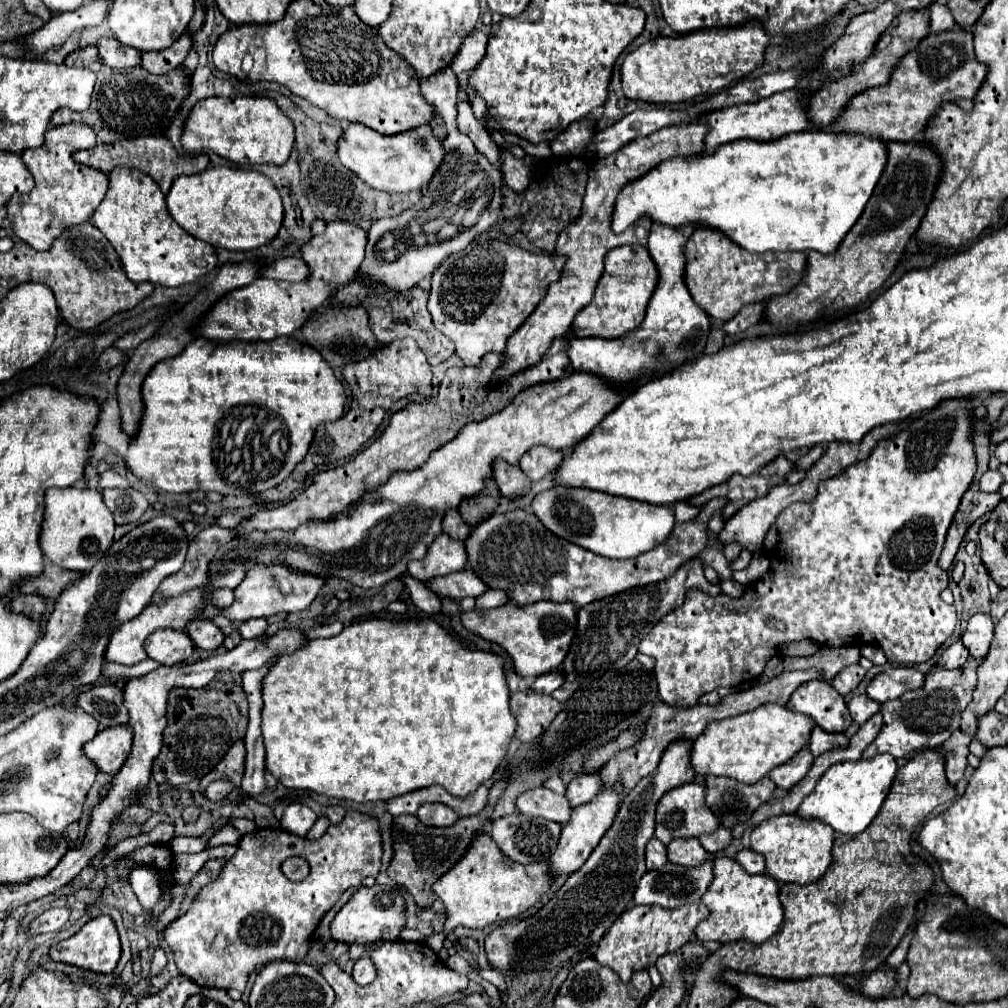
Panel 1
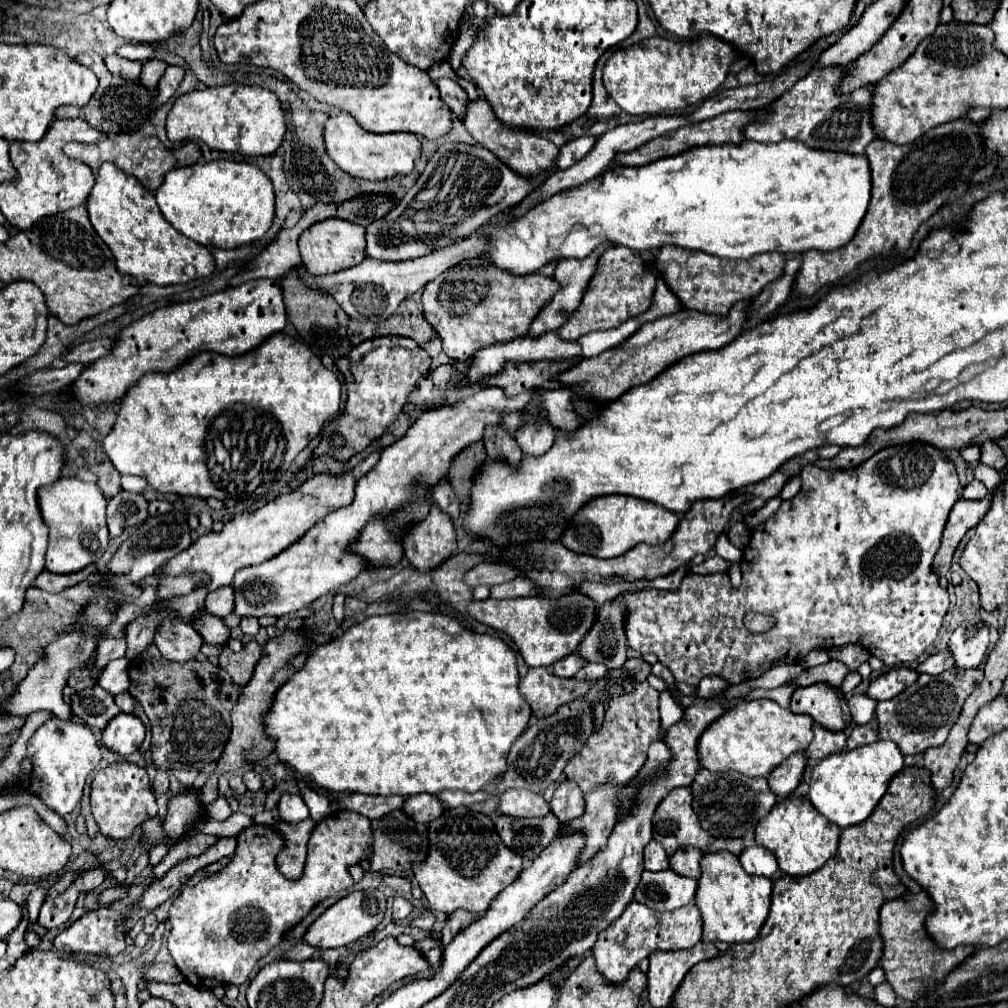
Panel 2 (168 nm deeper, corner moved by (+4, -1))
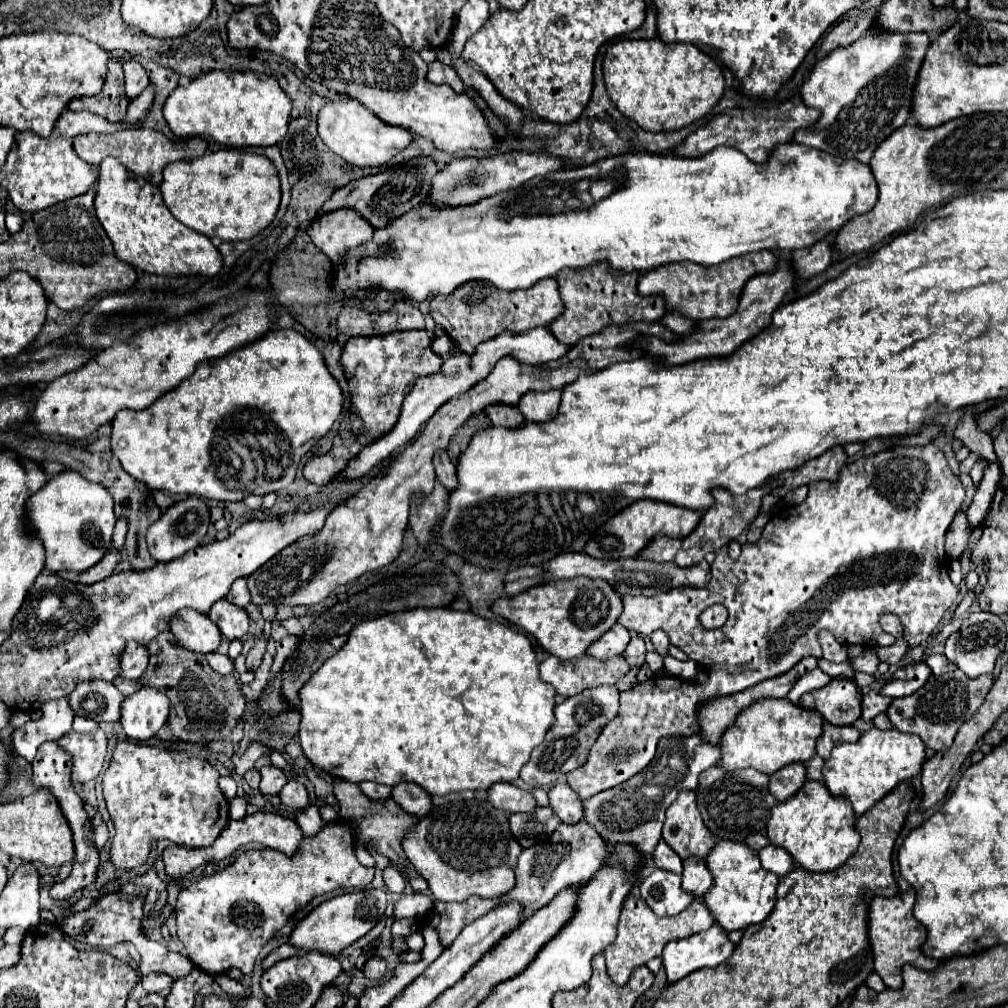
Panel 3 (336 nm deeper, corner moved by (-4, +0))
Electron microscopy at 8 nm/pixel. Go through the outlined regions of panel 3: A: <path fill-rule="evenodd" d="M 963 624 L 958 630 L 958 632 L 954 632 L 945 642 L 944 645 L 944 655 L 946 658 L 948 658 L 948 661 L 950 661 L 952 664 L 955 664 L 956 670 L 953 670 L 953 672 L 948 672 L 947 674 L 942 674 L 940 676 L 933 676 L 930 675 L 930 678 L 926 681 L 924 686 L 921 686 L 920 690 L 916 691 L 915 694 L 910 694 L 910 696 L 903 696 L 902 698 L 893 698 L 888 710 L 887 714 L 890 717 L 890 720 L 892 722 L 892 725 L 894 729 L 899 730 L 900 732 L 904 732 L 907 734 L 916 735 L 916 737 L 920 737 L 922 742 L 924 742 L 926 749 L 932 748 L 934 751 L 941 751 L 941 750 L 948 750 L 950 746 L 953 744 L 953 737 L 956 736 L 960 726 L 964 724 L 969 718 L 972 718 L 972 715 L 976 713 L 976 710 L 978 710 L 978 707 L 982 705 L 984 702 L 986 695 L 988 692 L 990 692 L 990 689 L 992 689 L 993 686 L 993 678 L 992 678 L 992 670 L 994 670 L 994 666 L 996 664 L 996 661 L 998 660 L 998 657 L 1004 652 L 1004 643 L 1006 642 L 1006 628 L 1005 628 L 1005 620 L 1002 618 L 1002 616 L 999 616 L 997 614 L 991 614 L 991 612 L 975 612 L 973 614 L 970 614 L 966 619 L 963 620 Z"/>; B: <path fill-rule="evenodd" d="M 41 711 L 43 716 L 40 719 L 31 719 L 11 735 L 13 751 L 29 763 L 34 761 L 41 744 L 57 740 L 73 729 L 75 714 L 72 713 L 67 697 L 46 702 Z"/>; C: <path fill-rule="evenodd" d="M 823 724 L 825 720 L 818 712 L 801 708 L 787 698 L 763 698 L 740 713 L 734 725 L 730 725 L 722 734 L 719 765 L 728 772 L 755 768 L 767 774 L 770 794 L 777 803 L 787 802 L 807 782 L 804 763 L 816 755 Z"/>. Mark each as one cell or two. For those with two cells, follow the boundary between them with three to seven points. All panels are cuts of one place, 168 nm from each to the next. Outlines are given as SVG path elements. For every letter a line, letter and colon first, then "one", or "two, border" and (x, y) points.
A: two, border (956, 667), (968, 677), (982, 674), (990, 675)
B: one
C: two, border (803, 763), (794, 761), (783, 765), (769, 777)

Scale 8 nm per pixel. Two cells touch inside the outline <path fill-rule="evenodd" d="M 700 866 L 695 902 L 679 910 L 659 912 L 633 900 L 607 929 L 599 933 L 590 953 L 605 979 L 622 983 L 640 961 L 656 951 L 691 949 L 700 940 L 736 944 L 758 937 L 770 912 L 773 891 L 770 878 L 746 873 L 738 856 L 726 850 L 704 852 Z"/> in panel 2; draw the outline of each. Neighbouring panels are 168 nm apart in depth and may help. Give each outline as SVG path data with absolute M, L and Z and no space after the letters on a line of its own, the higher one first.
M726 850L704 852L700 866L701 876L697 880L695 905L703 922L702 941L736 944L756 939L770 912L773 891L770 878L746 873L738 856Z
M631 901L624 912L619 915L607 929L599 933L595 945L591 949L591 954L595 957L596 967L598 972L608 979L611 983L622 983L628 978L630 971L637 967L638 963L646 959L656 951L676 951L682 949L691 949L696 943L702 940L703 922L701 913L696 907L695 902L690 905L680 907L679 910L659 912L654 911L651 907L638 903L638 901Z

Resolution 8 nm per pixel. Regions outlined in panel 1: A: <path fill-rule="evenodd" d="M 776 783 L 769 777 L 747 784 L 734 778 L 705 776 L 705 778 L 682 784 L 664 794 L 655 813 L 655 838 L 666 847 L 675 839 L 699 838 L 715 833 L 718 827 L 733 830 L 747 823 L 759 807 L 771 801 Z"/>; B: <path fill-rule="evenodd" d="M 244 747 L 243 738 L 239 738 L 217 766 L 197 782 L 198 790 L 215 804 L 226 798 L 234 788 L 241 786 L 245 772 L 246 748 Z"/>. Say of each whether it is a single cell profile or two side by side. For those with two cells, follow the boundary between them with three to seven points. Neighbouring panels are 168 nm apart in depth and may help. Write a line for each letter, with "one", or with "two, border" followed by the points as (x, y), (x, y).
A: two, border (703, 780), (704, 804), (718, 819), (720, 826)
B: two, border (237, 786), (228, 779), (221, 778), (212, 781), (202, 791)

